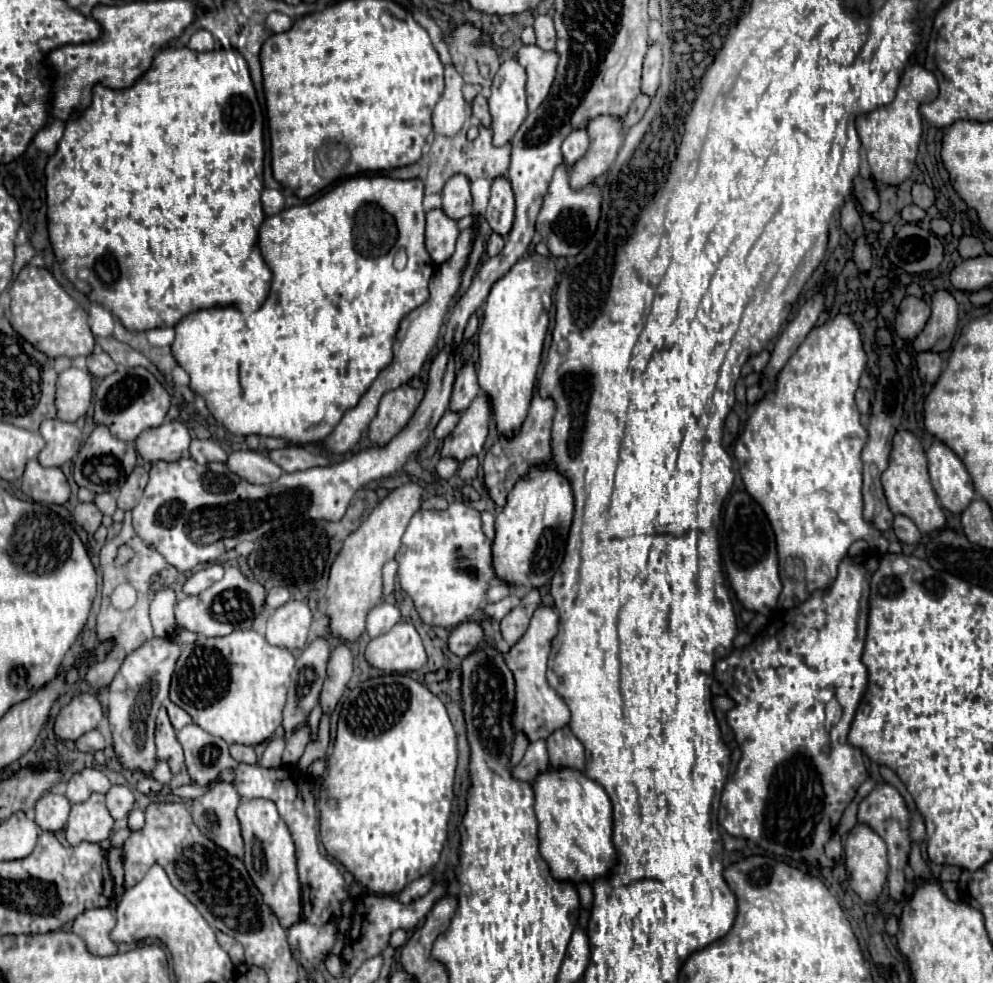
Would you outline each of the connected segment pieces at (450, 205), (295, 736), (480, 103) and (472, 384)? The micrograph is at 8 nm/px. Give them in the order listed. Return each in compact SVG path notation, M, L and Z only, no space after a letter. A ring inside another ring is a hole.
M454 175L442 189L442 211L458 221L462 217L472 215L472 195L470 181L464 175Z
M304 725L300 727L300 731L294 731L288 739L286 739L286 749L282 755L282 765L284 767L292 767L298 763L298 759L302 757L306 745L310 741L310 727Z
M476 95L476 99L472 101L472 115L474 119L484 125L490 127L490 111L488 111L488 101L482 95Z
M464 365L456 375L454 391L450 397L450 411L462 413L464 409L468 409L468 405L474 401L478 393L480 393L480 387L476 381L476 369L472 365Z

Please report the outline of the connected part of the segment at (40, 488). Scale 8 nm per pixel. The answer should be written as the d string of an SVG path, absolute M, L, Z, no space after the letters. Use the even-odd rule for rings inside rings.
M30 459L22 477L22 493L42 503L64 505L70 499L70 485L58 467L42 467L36 459Z

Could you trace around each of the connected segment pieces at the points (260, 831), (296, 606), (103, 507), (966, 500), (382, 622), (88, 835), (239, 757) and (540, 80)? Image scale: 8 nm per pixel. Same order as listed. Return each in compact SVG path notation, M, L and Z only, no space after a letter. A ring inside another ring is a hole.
M268 799L240 801L236 809L236 817L240 821L244 847L246 847L244 865L256 887L260 887L260 893L264 895L264 903L272 907L274 915L280 919L280 925L288 929L290 925L298 923L302 915L302 891L296 871L296 849L292 837L288 835L288 827L284 827L284 821L280 819L276 805Z
M288 601L278 607L266 625L266 641L284 649L304 649L312 623L310 607L302 601Z
M100 493L94 497L94 505L102 511L102 515L112 515L116 511L116 499L112 493Z
M932 443L926 451L930 481L938 501L950 513L962 513L974 499L972 479L958 455L944 443Z
M380 603L376 605L366 619L366 633L370 637L382 635L384 631L390 631L400 621L400 611L392 603Z
M92 793L88 801L72 805L66 839L70 845L78 845L82 841L102 843L110 837L114 827L114 819L106 809L104 795Z
M232 745L230 747L230 755L238 761L238 763L256 763L256 753L254 747L246 747L246 745Z
M524 45L516 53L518 63L526 71L526 103L528 111L536 111L536 107L546 99L552 79L556 77L556 51L544 53L536 45Z

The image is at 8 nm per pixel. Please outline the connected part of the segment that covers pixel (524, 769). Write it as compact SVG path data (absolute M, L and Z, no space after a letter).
M538 739L528 745L524 759L518 763L518 767L514 767L514 775L518 779L534 783L534 779L540 773L546 773L548 767L550 767L550 761L548 761L548 753L546 753L546 741Z

